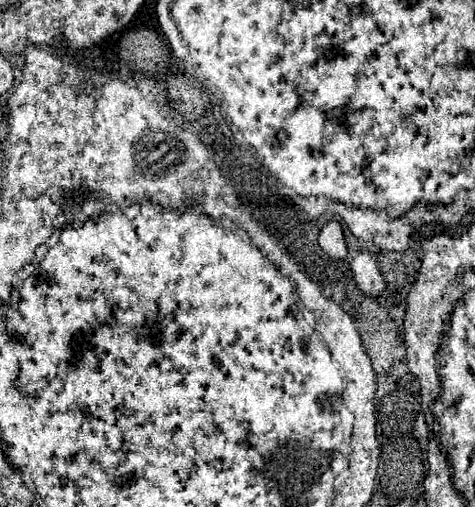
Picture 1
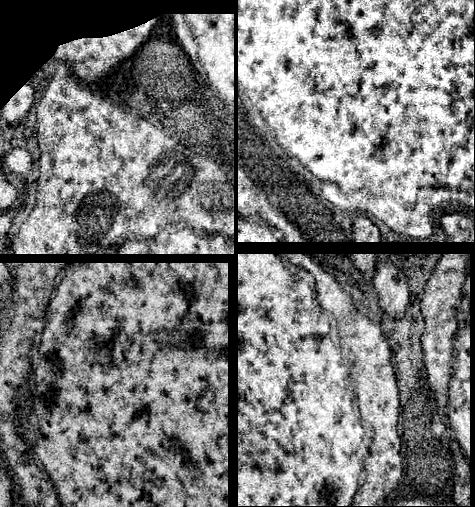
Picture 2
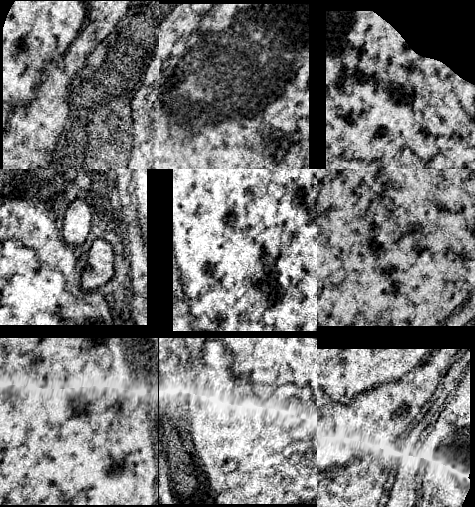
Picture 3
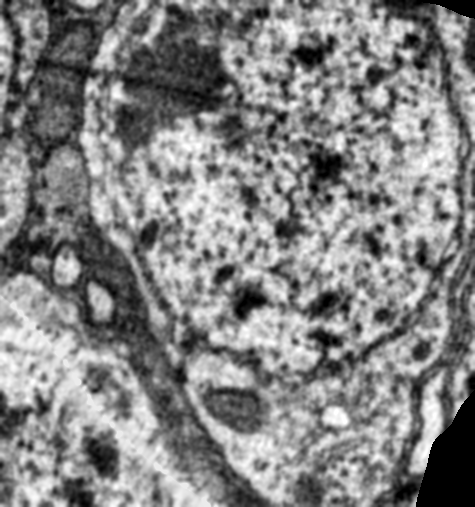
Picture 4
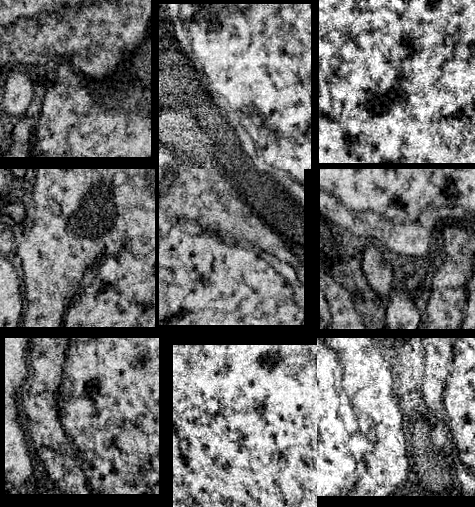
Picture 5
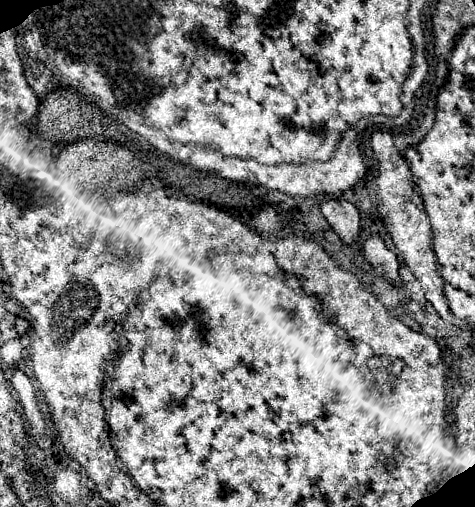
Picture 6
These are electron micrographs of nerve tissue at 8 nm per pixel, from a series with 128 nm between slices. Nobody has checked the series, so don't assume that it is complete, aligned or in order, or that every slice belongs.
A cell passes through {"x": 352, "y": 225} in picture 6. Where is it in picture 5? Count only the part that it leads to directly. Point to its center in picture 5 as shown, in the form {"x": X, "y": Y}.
{"x": 379, "y": 272}

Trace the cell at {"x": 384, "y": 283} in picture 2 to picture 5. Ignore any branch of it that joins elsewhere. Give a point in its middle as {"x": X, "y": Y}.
{"x": 403, "y": 318}

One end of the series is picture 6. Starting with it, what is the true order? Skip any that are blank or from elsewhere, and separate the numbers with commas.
6, 5, 2, 1, 4, 3

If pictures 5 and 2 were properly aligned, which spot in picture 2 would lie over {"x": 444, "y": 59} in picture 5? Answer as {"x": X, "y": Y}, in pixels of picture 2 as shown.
{"x": 437, "y": 41}

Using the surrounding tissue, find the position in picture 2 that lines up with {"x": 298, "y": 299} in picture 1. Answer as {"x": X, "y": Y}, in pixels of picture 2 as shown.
{"x": 322, "y": 294}

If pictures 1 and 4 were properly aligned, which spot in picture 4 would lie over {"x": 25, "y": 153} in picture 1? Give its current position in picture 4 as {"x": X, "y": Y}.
{"x": 380, "y": 436}

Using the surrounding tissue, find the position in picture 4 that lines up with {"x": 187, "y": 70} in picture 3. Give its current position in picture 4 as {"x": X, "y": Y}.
{"x": 125, "y": 87}

